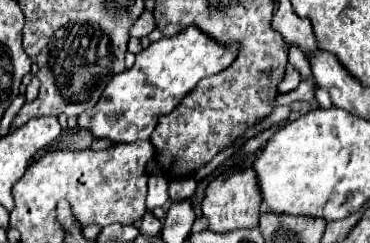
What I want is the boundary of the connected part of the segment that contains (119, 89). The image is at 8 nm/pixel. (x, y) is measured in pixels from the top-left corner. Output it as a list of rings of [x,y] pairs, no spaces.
[[[188,27],[188,29],[180,31],[178,35],[164,37],[160,41],[152,43],[148,49],[144,49],[136,57],[136,63],[132,69],[126,69],[124,73],[110,79],[104,95],[100,97],[100,103],[96,103],[96,107],[92,107],[92,111],[82,113],[78,117],[78,125],[84,129],[90,129],[94,133],[94,137],[106,137],[114,143],[134,143],[138,139],[150,139],[154,127],[158,125],[158,119],[162,115],[172,113],[174,107],[198,85],[200,79],[224,71],[236,59],[238,49],[240,47],[236,43],[234,43],[234,49],[230,45],[226,47],[226,45],[218,43],[216,39],[212,39],[210,35],[200,31],[198,27]]]

